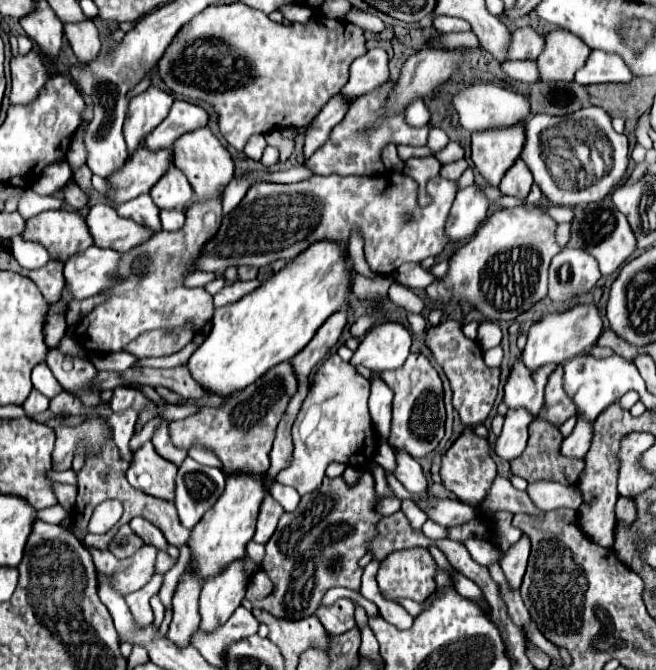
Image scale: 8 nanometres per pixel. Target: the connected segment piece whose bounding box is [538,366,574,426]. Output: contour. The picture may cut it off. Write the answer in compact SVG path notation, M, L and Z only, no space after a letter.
M558 366L550 374L544 400L546 400L546 408L542 410L542 414L538 414L538 418L546 420L546 422L554 422L554 426L560 426L570 416L574 416L574 404L570 402L570 398L566 396L566 392L562 388L562 366Z

